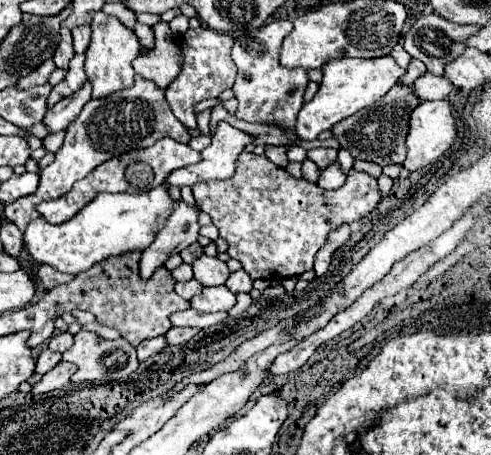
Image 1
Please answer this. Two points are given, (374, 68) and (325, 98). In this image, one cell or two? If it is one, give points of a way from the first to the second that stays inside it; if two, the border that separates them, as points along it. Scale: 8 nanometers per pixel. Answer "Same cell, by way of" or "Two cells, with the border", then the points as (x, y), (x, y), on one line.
Same cell, by way of (328, 98)

